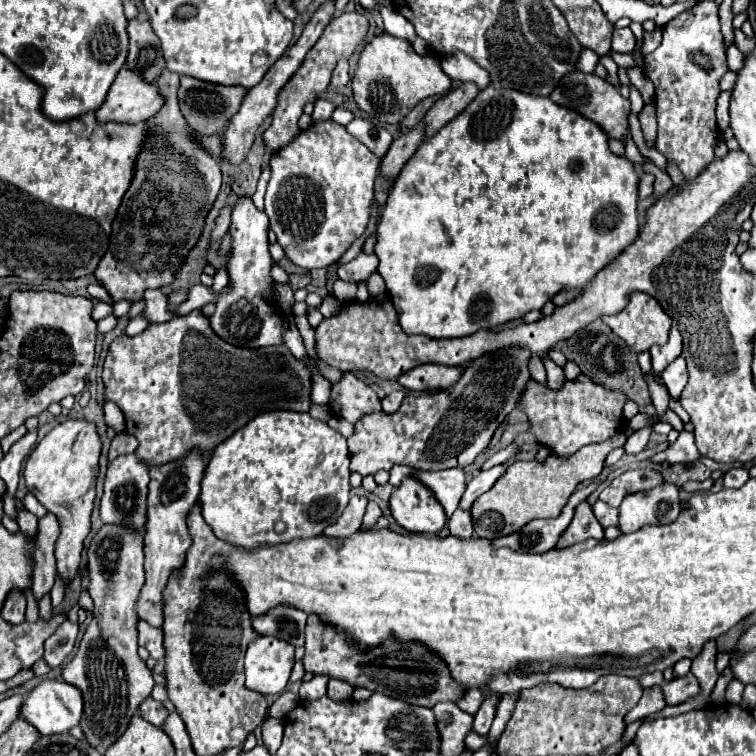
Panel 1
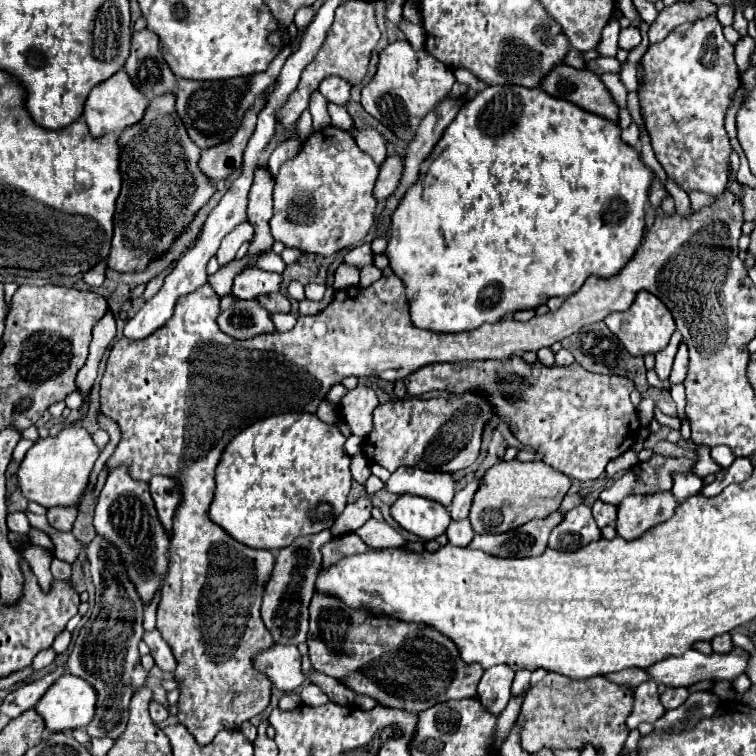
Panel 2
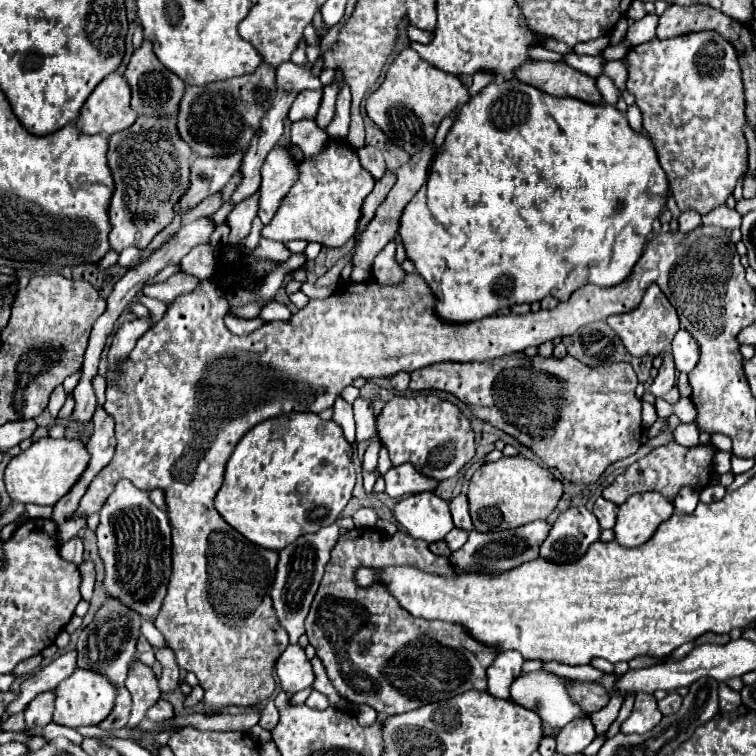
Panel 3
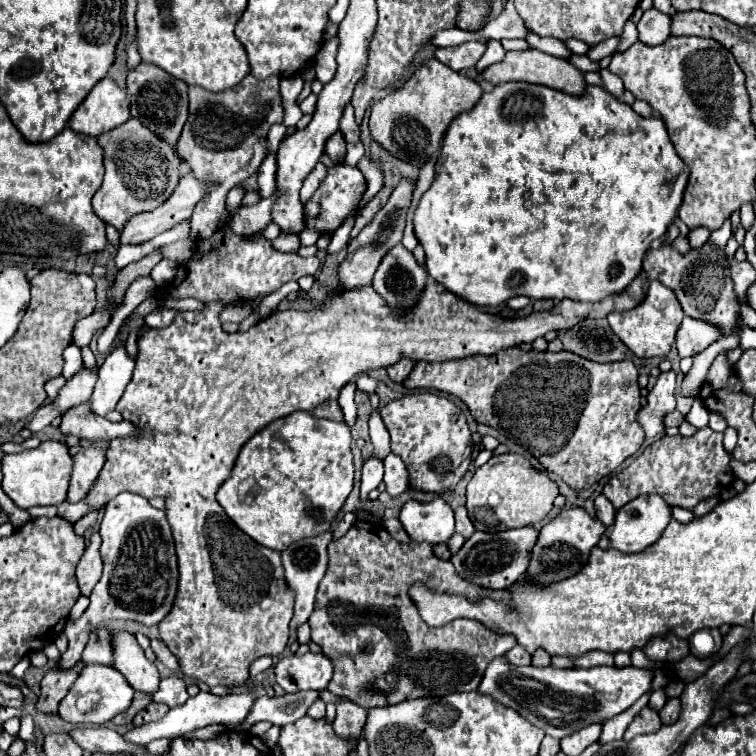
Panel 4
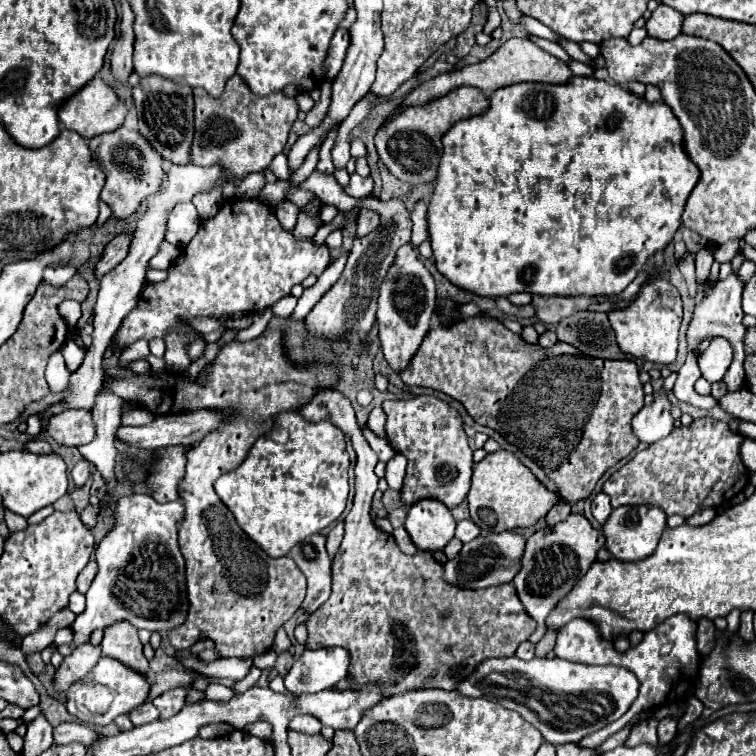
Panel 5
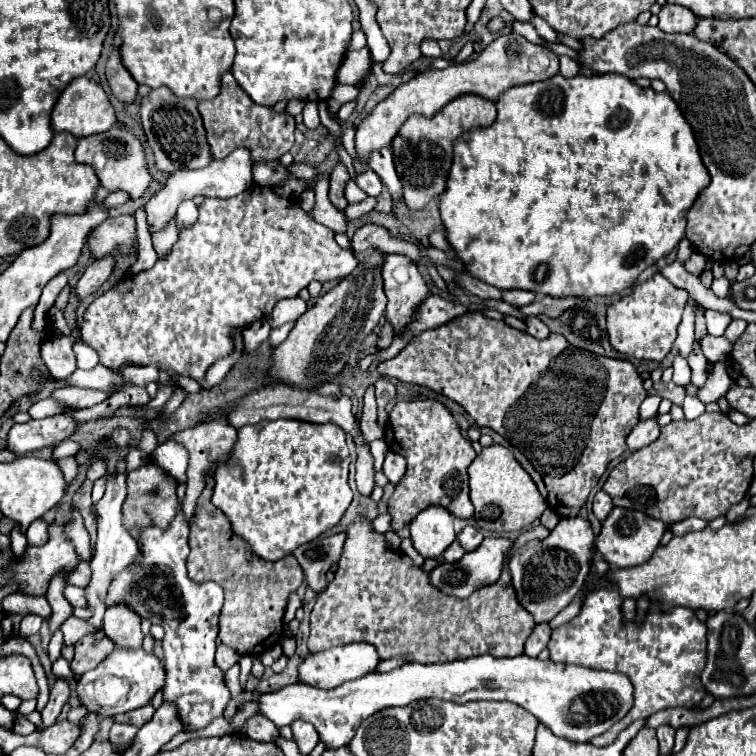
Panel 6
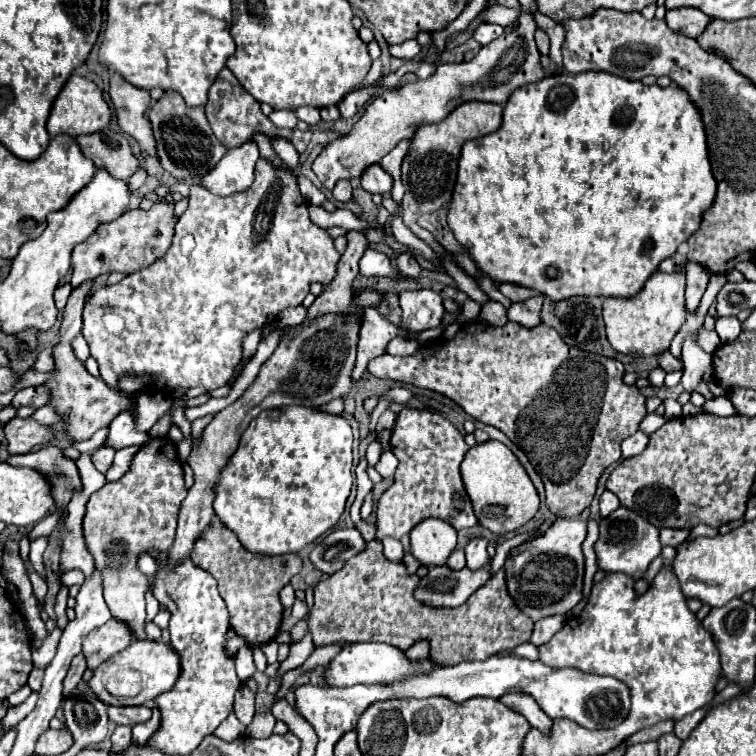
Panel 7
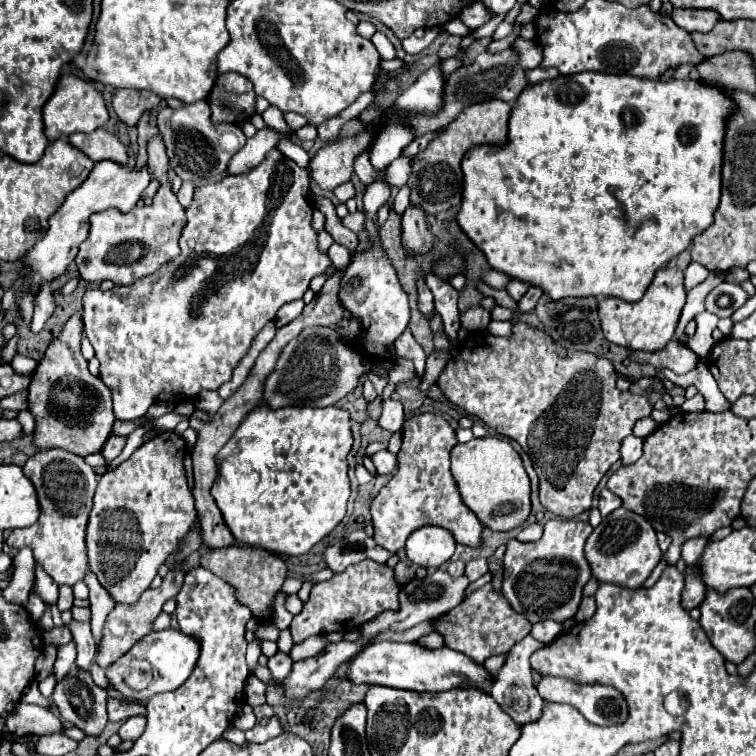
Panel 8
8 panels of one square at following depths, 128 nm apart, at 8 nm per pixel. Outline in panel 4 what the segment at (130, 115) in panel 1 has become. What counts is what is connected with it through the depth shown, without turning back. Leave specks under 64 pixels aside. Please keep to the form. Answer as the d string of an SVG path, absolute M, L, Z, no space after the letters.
M104 78L90 90L84 102L76 108L76 112L70 118L70 128L96 138L102 132L108 132L124 124L128 118L130 100L126 92L114 86L112 78Z

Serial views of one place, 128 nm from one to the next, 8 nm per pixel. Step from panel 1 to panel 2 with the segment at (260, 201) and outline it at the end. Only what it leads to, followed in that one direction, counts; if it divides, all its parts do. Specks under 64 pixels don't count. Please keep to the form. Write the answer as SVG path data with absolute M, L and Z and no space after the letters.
M290 140L290 142L282 142L282 144L272 152L272 156L268 158L268 164L266 164L266 166L268 166L268 172L272 174L272 178L278 176L278 170L280 170L280 166L282 166L286 160L290 160L290 158L294 158L294 156L298 154L300 146L302 146L300 140Z

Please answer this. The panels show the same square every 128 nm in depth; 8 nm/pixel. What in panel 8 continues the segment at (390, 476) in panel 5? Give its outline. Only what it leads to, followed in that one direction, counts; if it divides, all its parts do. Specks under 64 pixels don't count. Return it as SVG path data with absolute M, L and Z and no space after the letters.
M388 450L376 452L376 454L372 456L372 460L374 460L374 466L376 466L376 472L382 474L382 476L390 474L390 472L396 468L396 454L392 454L392 452L388 452Z

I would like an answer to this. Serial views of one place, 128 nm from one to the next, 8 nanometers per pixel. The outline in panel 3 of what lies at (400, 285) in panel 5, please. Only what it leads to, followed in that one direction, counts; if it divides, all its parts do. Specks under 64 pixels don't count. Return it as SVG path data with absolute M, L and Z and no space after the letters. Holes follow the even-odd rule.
M388 242L374 258L374 278L380 284L400 284L400 280L404 280L406 276L400 264L394 260L394 250L396 242ZM398 372L396 376L390 378L390 384L392 384L394 390L398 390L398 392L406 392L406 390L408 390L408 382L410 382L410 374L406 374L406 372Z

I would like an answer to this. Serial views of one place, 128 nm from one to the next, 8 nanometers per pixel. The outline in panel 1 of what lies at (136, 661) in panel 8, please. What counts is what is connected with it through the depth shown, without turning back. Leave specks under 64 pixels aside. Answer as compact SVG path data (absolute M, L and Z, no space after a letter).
M44 680L24 698L20 716L32 724L42 736L64 734L80 722L82 696L70 684L58 680Z

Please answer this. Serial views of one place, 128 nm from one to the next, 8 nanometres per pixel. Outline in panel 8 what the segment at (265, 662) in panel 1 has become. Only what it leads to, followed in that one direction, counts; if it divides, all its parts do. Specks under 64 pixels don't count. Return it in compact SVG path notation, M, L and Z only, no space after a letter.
M370 642L354 658L350 658L346 678L352 684L388 686L416 692L440 692L456 688L456 680L460 680L460 676L468 676L468 680L480 680L480 672L486 672L482 664L472 664L468 656L450 648L428 650L416 642Z

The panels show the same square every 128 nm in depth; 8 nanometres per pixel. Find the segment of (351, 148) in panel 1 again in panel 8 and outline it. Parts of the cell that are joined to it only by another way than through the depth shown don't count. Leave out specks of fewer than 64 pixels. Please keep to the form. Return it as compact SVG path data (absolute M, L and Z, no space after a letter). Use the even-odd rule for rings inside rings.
M362 154L362 156L358 156L358 160L356 160L354 168L356 168L356 174L358 174L358 178L360 178L360 182L362 182L364 186L370 186L372 182L376 182L376 180L380 178L380 176L376 174L376 170L372 168L368 154ZM400 156L396 162L390 164L390 168L386 170L388 176L384 176L384 182L388 182L388 186L396 186L402 188L408 180L408 170L410 170L410 158Z

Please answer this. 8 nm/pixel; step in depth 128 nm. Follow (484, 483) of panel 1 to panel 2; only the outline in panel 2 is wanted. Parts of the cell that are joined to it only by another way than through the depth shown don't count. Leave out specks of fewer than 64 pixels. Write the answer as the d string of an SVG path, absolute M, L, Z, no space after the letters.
M474 480L474 482L470 482L466 488L462 488L460 492L456 492L454 502L452 502L452 506L450 506L450 516L452 516L454 520L464 520L464 518L468 518L470 504L472 504L472 498L474 498L478 486L480 486L480 480Z

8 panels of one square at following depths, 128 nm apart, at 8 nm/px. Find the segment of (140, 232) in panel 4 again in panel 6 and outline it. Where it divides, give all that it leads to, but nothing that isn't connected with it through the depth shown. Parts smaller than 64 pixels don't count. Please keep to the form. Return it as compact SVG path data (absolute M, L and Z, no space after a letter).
M112 254L102 256L100 260L94 260L94 262L86 268L86 272L82 274L80 282L76 284L76 294L78 294L80 298L86 298L86 296L94 294L94 292L110 278L114 264L116 264L116 258L114 258Z

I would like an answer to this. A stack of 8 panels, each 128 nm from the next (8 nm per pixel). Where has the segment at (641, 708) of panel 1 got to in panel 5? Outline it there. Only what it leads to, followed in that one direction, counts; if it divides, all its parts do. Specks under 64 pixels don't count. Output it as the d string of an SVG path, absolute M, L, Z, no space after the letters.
M648 718L642 720L640 724L636 724L626 740L626 746L636 746L640 742L648 742L648 744L656 744L658 742L658 734L656 734L656 726L658 720L656 718Z

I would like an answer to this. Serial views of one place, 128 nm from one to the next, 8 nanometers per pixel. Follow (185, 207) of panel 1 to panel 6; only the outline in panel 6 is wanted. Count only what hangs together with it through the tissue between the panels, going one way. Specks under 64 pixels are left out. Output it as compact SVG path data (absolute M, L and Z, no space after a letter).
M118 126L110 128L108 132L102 132L96 136L86 136L84 140L78 140L76 160L80 164L88 164L96 170L96 174L100 178L100 186L104 190L108 190L108 192L124 190L124 192L128 192L130 200L142 198L146 188L152 182L152 174L148 170L142 142L134 134L130 134L128 130L122 130Z

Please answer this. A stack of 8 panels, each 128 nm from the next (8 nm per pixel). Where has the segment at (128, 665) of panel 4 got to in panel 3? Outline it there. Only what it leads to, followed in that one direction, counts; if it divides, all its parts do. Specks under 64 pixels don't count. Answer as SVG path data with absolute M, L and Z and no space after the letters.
M138 660L136 664L132 664L132 672L128 674L126 688L132 694L132 712L130 712L130 720L126 728L134 730L146 718L148 708L160 698L160 688L158 688L158 680L152 668L144 666Z

